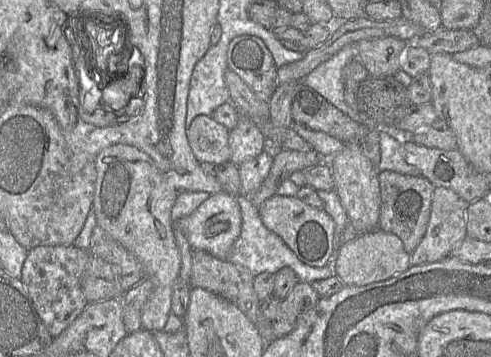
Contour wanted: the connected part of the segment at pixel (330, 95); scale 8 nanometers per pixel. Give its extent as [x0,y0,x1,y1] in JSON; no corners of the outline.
[300,45,378,129]

